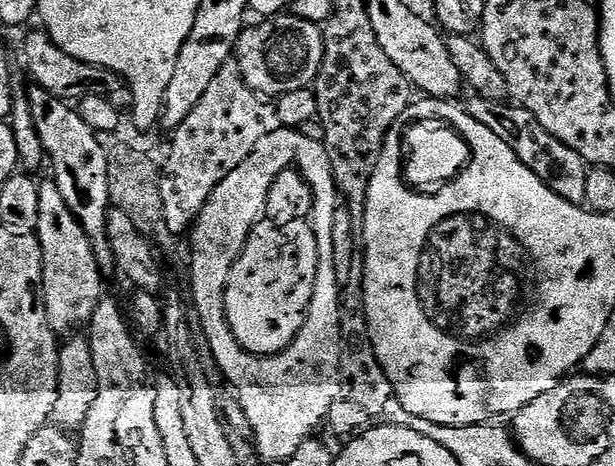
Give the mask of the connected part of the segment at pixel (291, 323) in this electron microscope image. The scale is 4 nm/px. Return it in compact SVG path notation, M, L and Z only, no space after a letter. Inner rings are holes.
M305 220L286 225L257 222L240 254L248 259L244 271L236 271L236 275L230 273L224 286L228 328L250 355L277 355L290 346L302 329L318 269L316 231L309 223Z

